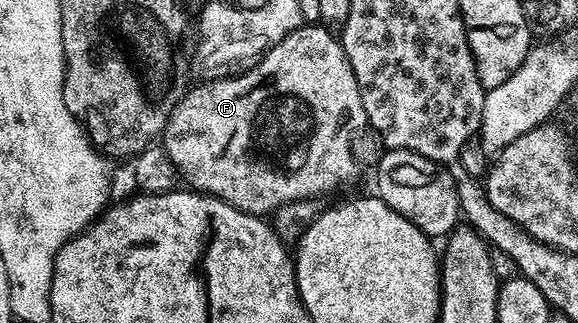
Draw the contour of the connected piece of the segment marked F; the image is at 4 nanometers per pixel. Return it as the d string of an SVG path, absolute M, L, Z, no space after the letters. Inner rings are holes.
M306 23L298 31L294 31L282 43L278 43L266 53L262 60L252 69L239 73L236 77L221 77L208 79L203 83L187 90L184 96L174 107L170 119L166 123L162 134L162 147L170 155L177 174L182 178L185 186L191 187L195 192L203 193L209 197L217 197L219 201L225 201L228 205L240 209L244 213L268 215L282 205L291 204L294 201L314 199L318 193L326 193L334 188L339 181L344 181L356 169L356 161L352 158L352 136L356 129L365 128L368 125L368 116L362 107L362 95L358 91L358 79L350 67L350 63L344 54L344 46L338 40L331 28L320 23ZM268 169L285 169L288 172L288 181L268 181Z

